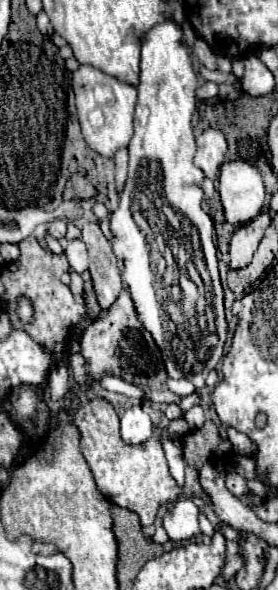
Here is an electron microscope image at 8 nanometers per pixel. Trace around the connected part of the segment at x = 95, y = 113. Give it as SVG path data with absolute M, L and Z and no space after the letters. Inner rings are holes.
M80 65L72 73L72 91L76 95L78 121L86 143L102 157L114 157L118 149L128 147L134 133L132 121L134 121L134 107L138 97L136 87L120 83L118 79L102 73L92 65Z

